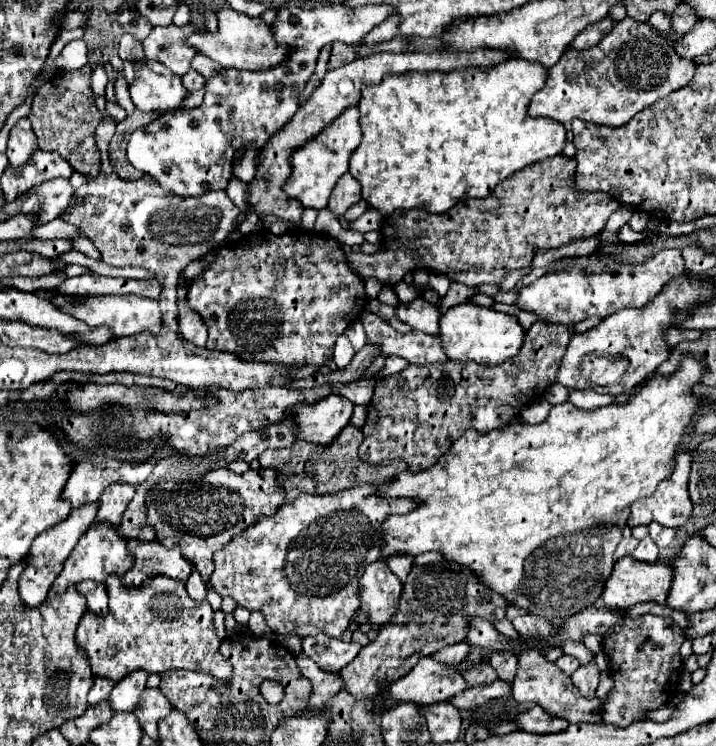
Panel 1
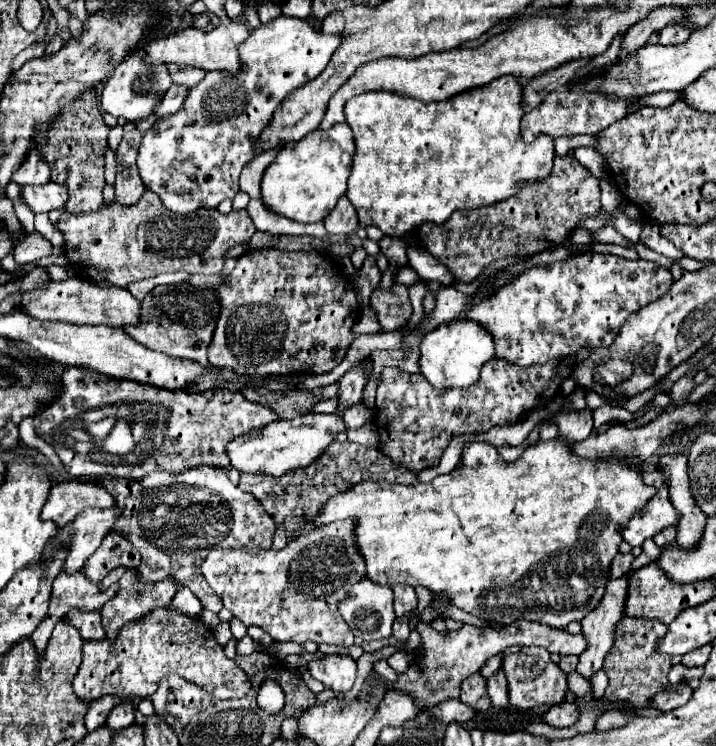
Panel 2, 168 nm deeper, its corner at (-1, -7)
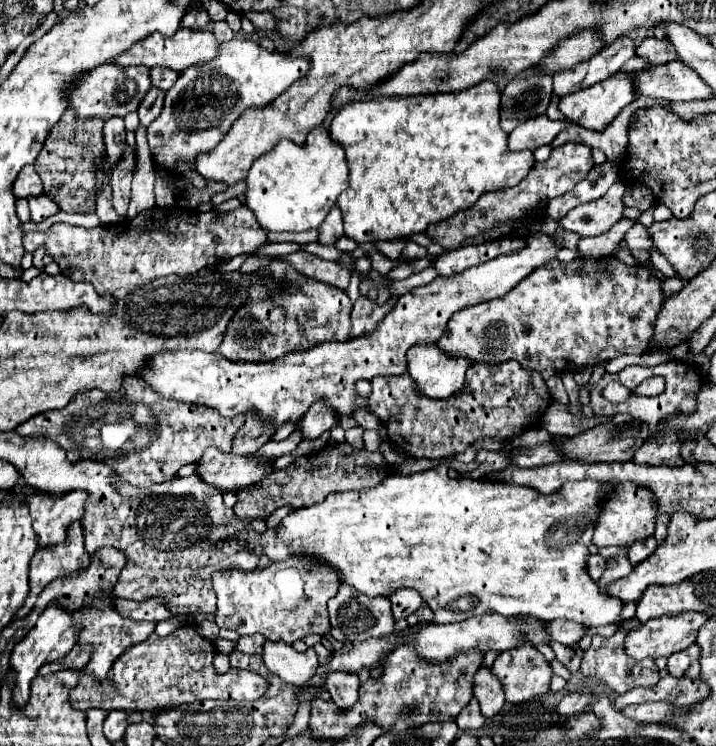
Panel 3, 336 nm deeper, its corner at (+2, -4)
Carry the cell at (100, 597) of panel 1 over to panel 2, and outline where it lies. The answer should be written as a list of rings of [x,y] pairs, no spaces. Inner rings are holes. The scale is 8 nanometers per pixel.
[[[92,612],[92,614],[82,616],[80,636],[82,636],[84,642],[102,640],[102,638],[104,638],[104,628],[100,628],[100,614],[98,614],[98,612]]]

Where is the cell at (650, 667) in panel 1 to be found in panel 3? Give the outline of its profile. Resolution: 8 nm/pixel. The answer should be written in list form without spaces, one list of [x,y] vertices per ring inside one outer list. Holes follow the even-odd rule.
[[[633,617],[629,621],[625,621],[625,625],[621,625],[621,629],[617,629],[617,633],[613,637],[599,637],[593,635],[589,649],[585,651],[583,659],[581,659],[581,673],[585,677],[593,677],[601,683],[605,683],[613,693],[623,695],[625,691],[631,691],[635,687],[653,687],[659,683],[659,669],[655,665],[653,659],[645,659],[645,661],[633,661],[633,657],[629,657],[625,653],[625,637],[631,633],[631,629],[637,629],[641,623]]]

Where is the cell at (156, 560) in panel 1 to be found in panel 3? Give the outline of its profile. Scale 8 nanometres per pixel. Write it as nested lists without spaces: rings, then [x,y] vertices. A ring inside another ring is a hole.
[[[97,597],[97,601],[93,601],[93,605],[81,615],[83,629],[79,633],[77,643],[91,643],[93,645],[91,661],[83,667],[83,673],[89,673],[97,679],[103,679],[107,675],[113,661],[121,653],[125,653],[131,645],[145,641],[155,631],[155,623],[137,623],[135,619],[121,617],[121,613],[115,609],[113,601],[115,601],[115,597],[109,597],[109,601],[101,601],[101,597]]]

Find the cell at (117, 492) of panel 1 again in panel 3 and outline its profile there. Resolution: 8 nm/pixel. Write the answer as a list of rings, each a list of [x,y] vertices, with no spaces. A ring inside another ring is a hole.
[[[75,521],[69,525],[69,537],[61,543],[49,549],[37,549],[31,559],[31,573],[29,573],[29,597],[17,611],[17,615],[27,615],[29,609],[33,609],[37,595],[45,589],[47,583],[51,583],[57,577],[69,575],[77,569],[85,569],[89,565],[89,553],[85,553],[83,545],[83,533],[81,523]]]

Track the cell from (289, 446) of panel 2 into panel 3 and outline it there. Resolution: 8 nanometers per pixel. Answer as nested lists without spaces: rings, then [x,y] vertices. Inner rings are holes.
[[[211,447],[203,453],[197,473],[207,481],[217,485],[221,491],[237,491],[243,485],[263,481],[273,473],[273,457],[263,455],[235,455]]]

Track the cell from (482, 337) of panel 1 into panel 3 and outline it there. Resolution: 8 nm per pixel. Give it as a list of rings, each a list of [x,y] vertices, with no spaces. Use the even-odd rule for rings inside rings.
[[[413,345],[407,353],[407,371],[421,393],[433,399],[447,399],[457,393],[469,367],[463,357],[445,357],[437,345]]]

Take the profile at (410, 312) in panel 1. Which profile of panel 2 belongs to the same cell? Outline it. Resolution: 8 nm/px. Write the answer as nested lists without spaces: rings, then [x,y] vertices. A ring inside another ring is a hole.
[[[392,284],[390,290],[376,288],[370,294],[370,308],[376,314],[378,324],[382,326],[382,332],[394,332],[396,324],[406,324],[412,316],[412,304],[406,296],[404,284]]]

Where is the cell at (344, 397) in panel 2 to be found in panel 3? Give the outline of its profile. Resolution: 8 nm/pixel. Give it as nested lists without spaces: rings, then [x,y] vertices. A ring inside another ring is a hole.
[[[317,401],[317,405],[313,405],[313,409],[309,409],[309,413],[303,415],[303,437],[305,439],[319,437],[321,433],[329,431],[335,425],[339,425],[337,413],[333,413],[333,409],[325,405],[325,401]]]

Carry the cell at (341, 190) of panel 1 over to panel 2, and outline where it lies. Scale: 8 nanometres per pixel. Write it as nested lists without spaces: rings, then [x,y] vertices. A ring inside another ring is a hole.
[[[342,196],[338,200],[336,208],[326,216],[324,226],[326,226],[328,234],[352,234],[352,232],[356,232],[356,228],[358,228],[356,210],[352,208],[352,204],[346,196]]]

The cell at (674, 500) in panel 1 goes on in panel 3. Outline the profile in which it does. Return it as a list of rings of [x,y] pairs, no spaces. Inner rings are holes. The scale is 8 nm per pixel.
[[[633,481],[619,483],[615,493],[609,495],[609,499],[603,505],[603,513],[595,527],[593,543],[597,547],[607,547],[607,545],[631,547],[635,541],[641,541],[655,533],[657,515],[659,513],[657,513],[657,505],[653,505],[653,493],[649,493],[647,489],[641,489],[641,485],[633,485]]]

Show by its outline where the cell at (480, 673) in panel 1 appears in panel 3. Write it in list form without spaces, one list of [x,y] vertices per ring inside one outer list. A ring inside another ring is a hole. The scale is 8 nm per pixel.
[[[471,701],[459,715],[457,715],[457,725],[459,729],[477,729],[483,727],[485,719],[481,717],[481,711],[477,709],[477,701]]]

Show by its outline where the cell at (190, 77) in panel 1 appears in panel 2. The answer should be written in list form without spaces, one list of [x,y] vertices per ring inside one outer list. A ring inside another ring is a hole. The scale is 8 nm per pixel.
[[[172,84],[168,88],[168,92],[164,92],[160,104],[154,108],[154,116],[156,118],[164,118],[164,116],[170,116],[170,114],[176,114],[182,104],[184,104],[184,96],[186,96],[188,88],[186,86],[180,86],[180,84]]]

